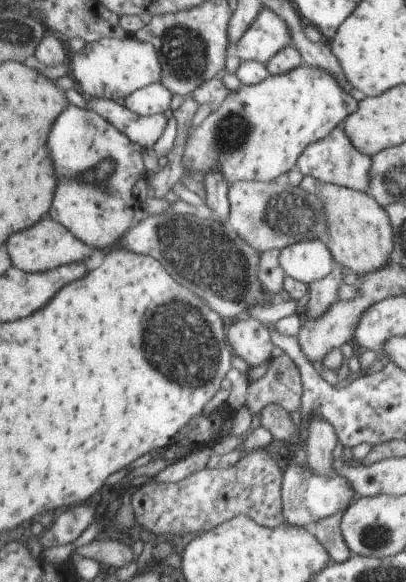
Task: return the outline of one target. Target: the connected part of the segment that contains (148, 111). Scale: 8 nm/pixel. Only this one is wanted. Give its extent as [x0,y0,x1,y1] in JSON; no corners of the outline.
[126,81,175,117]

